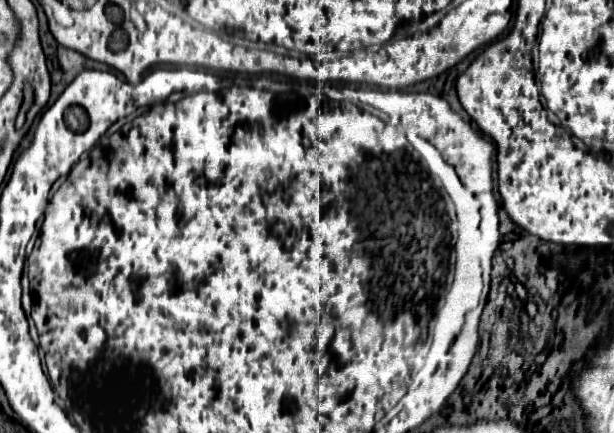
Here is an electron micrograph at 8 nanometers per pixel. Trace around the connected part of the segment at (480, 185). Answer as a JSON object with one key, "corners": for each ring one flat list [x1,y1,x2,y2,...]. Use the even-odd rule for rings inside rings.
{"corners":[[355,90,355,100,361,100,363,104,369,104,381,112,385,112,389,118,395,118,401,126,411,126,421,138,431,142,455,168,459,174,459,180,463,184,475,184,475,196,481,202,481,206,497,206,493,198,493,170,491,170,491,156,493,156,493,144,485,140,477,130,467,124,457,112,451,110,449,102,441,96,429,94,429,92,415,92,415,96,405,96,403,90]]}

